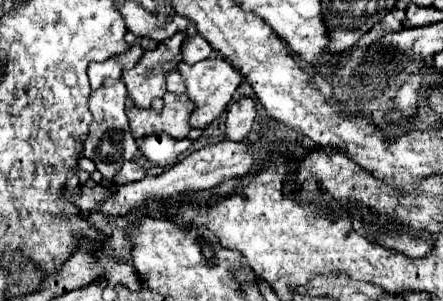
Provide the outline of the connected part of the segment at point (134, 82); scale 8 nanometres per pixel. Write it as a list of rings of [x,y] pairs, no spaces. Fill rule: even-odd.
[[[177,32],[165,44],[159,44],[155,50],[145,50],[141,60],[123,72],[123,82],[127,86],[129,98],[137,108],[149,108],[151,100],[163,96],[165,90],[165,70],[177,68],[181,62],[181,42],[185,32]]]

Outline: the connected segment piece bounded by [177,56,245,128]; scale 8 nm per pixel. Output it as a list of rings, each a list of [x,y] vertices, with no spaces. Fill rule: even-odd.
[[[221,56],[207,58],[207,60],[197,62],[197,64],[185,64],[185,62],[181,62],[177,70],[185,76],[187,96],[197,104],[197,110],[191,116],[191,128],[205,128],[205,126],[209,126],[227,108],[227,104],[231,102],[235,90],[245,80],[241,76],[241,72],[235,66],[231,66],[227,60],[223,60]]]

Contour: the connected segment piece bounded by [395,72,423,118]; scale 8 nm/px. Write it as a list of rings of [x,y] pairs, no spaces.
[[[419,72],[411,74],[405,82],[405,86],[397,92],[397,98],[395,98],[395,104],[399,108],[399,112],[409,118],[415,114],[415,104],[417,104],[417,98],[419,98],[419,88],[423,84],[423,76]]]

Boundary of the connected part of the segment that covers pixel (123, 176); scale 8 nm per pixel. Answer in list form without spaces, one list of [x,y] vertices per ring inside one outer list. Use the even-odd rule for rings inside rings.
[[[125,162],[125,164],[121,166],[121,170],[115,174],[115,182],[117,182],[117,184],[137,182],[137,180],[141,180],[143,176],[145,176],[145,170],[143,170],[139,164],[135,164],[135,162]]]

